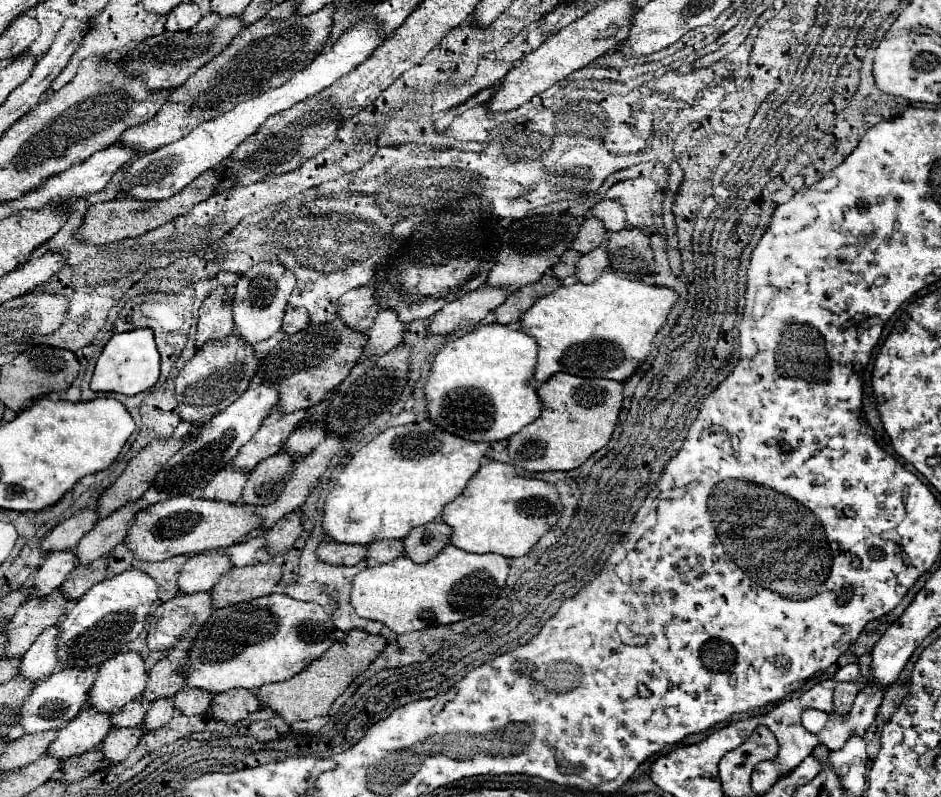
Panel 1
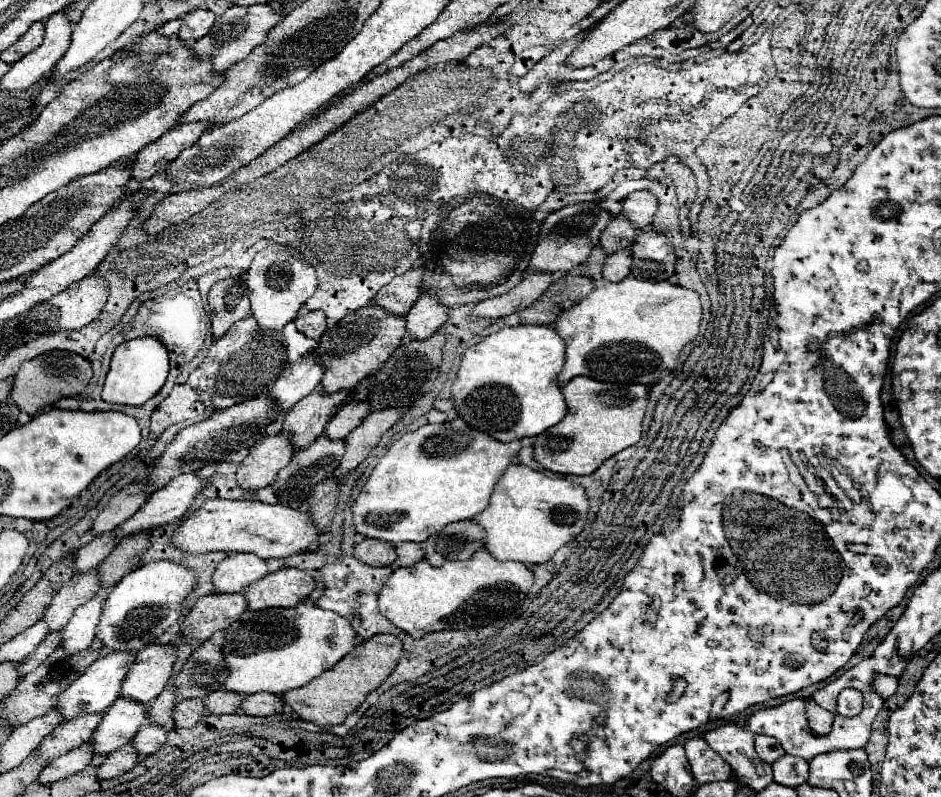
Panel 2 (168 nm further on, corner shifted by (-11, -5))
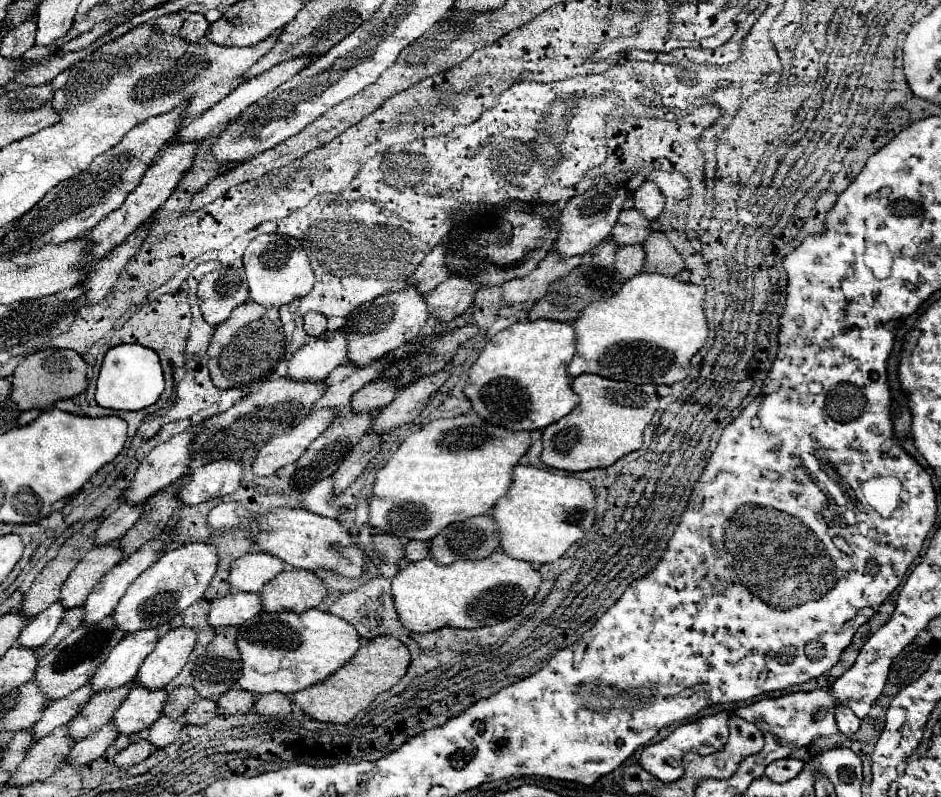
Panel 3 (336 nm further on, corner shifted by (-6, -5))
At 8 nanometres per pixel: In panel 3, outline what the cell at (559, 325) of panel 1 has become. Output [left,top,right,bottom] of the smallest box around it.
[567,273,707,385]

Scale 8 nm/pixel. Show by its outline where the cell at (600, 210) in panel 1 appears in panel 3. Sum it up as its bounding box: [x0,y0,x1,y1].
[633,181,665,221]

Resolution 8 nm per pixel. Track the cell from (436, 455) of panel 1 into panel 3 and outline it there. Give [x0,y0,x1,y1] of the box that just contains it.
[369,411,531,539]

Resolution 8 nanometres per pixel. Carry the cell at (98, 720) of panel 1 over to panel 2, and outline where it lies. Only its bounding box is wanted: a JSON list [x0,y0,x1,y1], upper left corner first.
[92,697,148,753]

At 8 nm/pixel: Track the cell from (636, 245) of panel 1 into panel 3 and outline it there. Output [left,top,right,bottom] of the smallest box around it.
[643,231,681,277]

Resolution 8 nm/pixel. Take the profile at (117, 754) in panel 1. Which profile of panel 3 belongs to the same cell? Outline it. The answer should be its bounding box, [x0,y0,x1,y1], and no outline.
[147,715,183,749]

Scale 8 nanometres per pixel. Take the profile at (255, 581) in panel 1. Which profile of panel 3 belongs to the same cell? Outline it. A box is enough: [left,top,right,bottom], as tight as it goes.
[261,569,327,613]

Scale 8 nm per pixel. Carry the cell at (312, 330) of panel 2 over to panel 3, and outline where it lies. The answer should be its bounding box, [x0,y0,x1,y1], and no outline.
[305,313,327,337]

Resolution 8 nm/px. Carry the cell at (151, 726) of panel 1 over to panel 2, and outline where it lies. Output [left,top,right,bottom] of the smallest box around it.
[174,699,208,727]

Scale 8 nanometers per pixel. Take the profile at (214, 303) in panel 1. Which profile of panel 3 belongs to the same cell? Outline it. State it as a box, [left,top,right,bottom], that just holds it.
[197,267,249,327]

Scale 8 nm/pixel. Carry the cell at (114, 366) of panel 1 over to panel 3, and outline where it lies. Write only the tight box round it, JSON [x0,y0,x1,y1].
[95,343,165,411]

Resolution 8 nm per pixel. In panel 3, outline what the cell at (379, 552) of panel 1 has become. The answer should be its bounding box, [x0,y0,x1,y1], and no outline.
[405,541,429,561]

